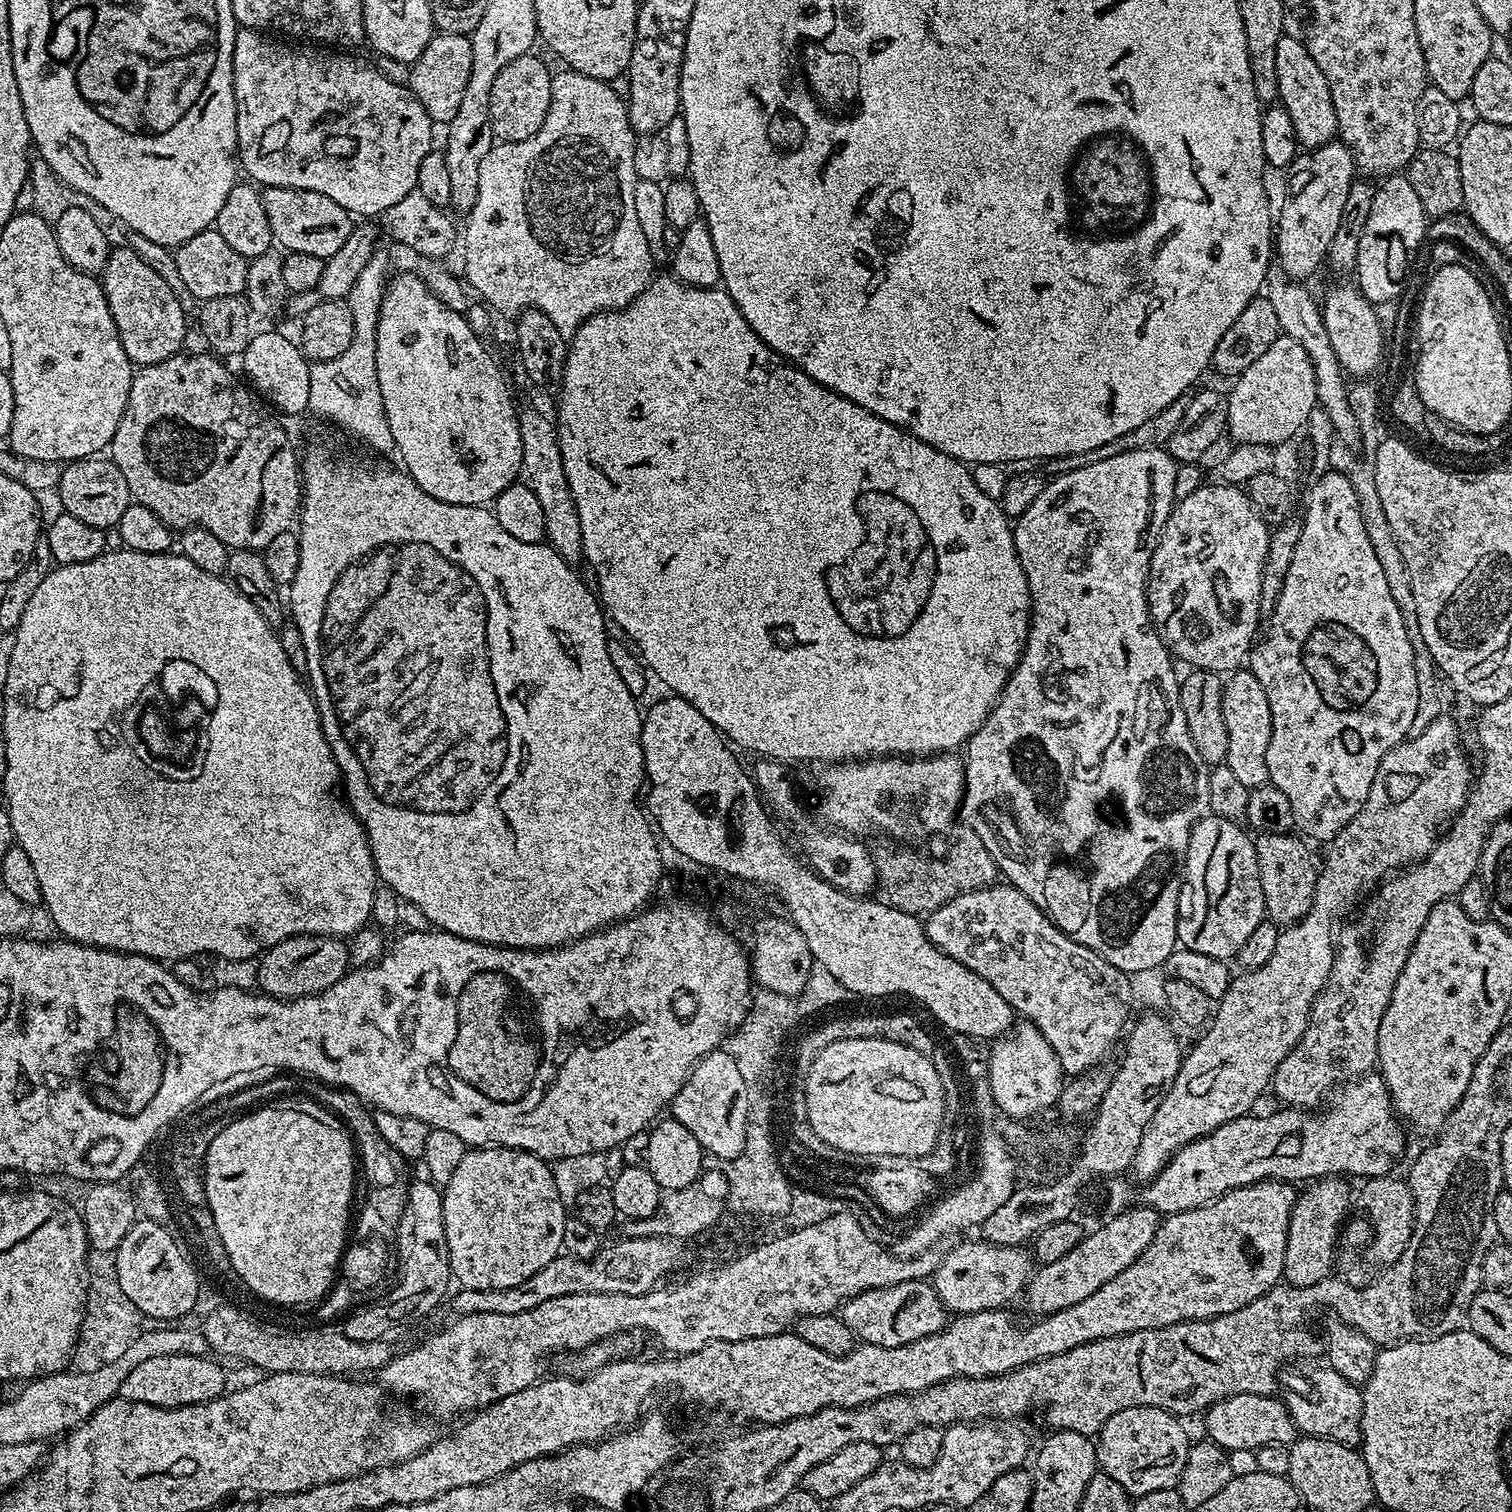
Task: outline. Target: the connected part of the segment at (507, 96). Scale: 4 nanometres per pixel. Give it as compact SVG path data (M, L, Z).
M536 54L519 56L510 62L494 78L490 114L492 115L492 134L497 141L517 144L534 134L546 122L550 110L550 90L553 73L536 57Z

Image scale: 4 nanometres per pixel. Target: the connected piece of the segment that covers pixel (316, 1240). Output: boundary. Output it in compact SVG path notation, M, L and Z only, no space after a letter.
M260 1106L255 1110L249 1111L247 1114L237 1115L227 1125L226 1123L221 1127L219 1134L214 1138L214 1142L210 1142L208 1153L204 1159L204 1189L206 1190L206 1199L208 1200L209 1213L213 1215L214 1225L218 1228L218 1238L222 1238L222 1246L226 1248L226 1254L229 1255L230 1262L234 1266L234 1270L240 1276L241 1281L248 1287L249 1292L253 1297L261 1296L264 1300L273 1300L276 1304L308 1304L311 1300L315 1302L323 1301L324 1297L328 1295L333 1286L334 1281L338 1276L338 1269L340 1267L340 1257L343 1256L346 1247L348 1236L348 1211L352 1208L352 1183L355 1182L356 1176L358 1180L358 1160L354 1155L354 1144L350 1139L349 1133L343 1127L337 1126L335 1123L327 1124L324 1120L319 1120L316 1116L311 1116L308 1112L299 1112L296 1108L272 1108L276 1106Z

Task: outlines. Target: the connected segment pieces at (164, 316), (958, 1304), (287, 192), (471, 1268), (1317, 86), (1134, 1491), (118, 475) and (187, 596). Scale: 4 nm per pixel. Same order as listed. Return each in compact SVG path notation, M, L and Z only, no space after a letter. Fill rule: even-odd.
M113 247L108 254L108 261L102 273L102 283L106 302L110 306L110 314L114 314L114 326L118 326L118 338L122 342L122 350L132 360L133 365L157 364L166 362L166 358L177 355L184 344L184 335L188 332L188 320L179 305L173 290L167 286L165 279L148 266L133 248Z
M983 1238L975 1239L956 1244L944 1257L941 1255L930 1277L932 1289L952 1314L1003 1309L1019 1292L1021 1295L1027 1289L1032 1278L1034 1260L1027 1247L998 1246Z
M264 188L260 197L270 221L273 241L279 247L281 244L285 253L314 254L314 258L329 260L342 250L343 243L352 233L354 220L351 213L338 206L334 198L326 198L326 194L297 188Z
M473 1147L442 1191L448 1261L460 1288L506 1290L561 1255L566 1201L554 1186L551 1167L539 1156L517 1148Z
M1291 34L1280 37L1278 42L1278 104L1290 114L1294 125L1297 145L1301 149L1311 150L1323 144L1335 141L1338 133L1338 118L1334 114L1334 98L1330 98L1330 82L1322 74L1318 62L1310 58L1310 50L1303 39Z
M1130 1406L1130 1410L1118 1410L1114 1418L1110 1418L1100 1427L1094 1440L1099 1471L1114 1478L1114 1482L1118 1482L1118 1486L1125 1488L1133 1498L1150 1494L1153 1490L1177 1487L1183 1467L1186 1466L1190 1447L1188 1432L1180 1424L1183 1424L1181 1417L1154 1406Z
M85 458L65 463L60 470L58 495L59 507L63 511L74 514L74 518L79 518L81 522L105 530L115 529L122 514L126 514L129 504L133 503L126 477L111 458Z
M105 550L101 556L90 562L62 564L53 567L51 572L42 578L38 590L34 590L34 598L26 606L26 614L22 614L22 622L14 630L16 641L12 644L12 653L8 656L8 669L4 672L4 732L2 738L6 742L6 774L2 777L4 784L4 800L8 803L8 820L12 823L12 832L16 835L15 843L26 850L30 862L34 865L34 874L38 874L38 886L43 907L48 907L52 920L61 937L74 940L90 948L109 948L112 952L129 952L135 956L149 956L152 960L171 962L200 958L203 952L212 956L221 956L224 960L248 960L259 957L291 936L353 936L360 928L371 921L371 904L378 889L376 868L372 864L372 851L368 845L368 836L360 819L348 807L347 799L342 795L342 777L340 768L334 762L332 748L326 742L326 734L322 730L320 715L316 709L316 701L301 673L294 670L290 658L282 650L282 642L277 629L254 610L254 602L246 598L223 575L215 576L206 570L198 570L190 558L179 554L159 552L158 554L142 554L119 550Z

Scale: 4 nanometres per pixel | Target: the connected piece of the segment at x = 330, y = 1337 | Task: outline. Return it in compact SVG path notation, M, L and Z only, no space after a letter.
M238 1311L219 1312L208 1320L206 1342L217 1357L229 1356L232 1360L245 1360L253 1364L264 1374L273 1372L297 1372L298 1374L318 1374L319 1376L344 1376L360 1374L384 1368L392 1361L391 1339L385 1338L374 1342L354 1342L346 1338L343 1330L336 1326L308 1328L305 1332L295 1332L292 1328L283 1328L280 1324L259 1324L253 1313L241 1315Z

